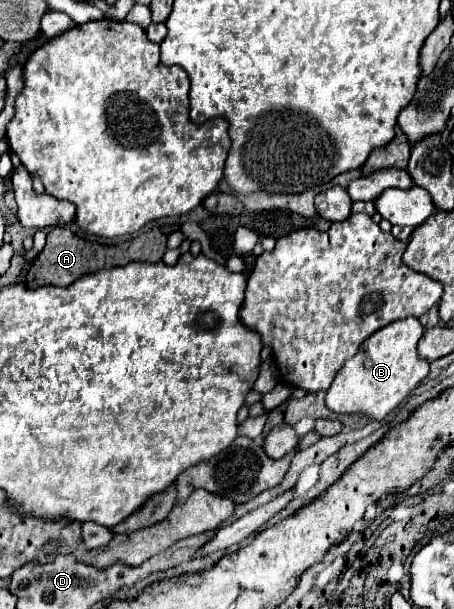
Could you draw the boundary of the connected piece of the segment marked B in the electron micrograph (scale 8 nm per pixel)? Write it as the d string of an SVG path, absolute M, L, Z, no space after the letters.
M405 317L367 337L367 341L359 347L359 353L345 361L333 385L329 387L327 407L339 415L353 413L383 421L429 375L429 361L417 355L417 343L423 331L425 329L421 327L419 319Z

